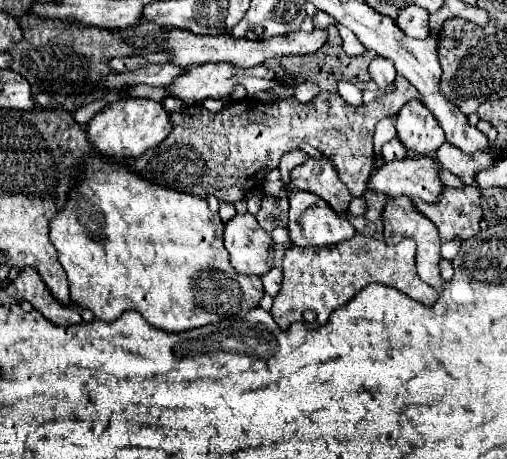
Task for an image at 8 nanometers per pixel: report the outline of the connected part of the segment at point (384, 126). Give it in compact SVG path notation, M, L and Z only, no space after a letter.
M385 118L377 124L375 128L375 154L379 156L381 154L381 146L385 142L389 142L391 138L395 138L395 118Z

